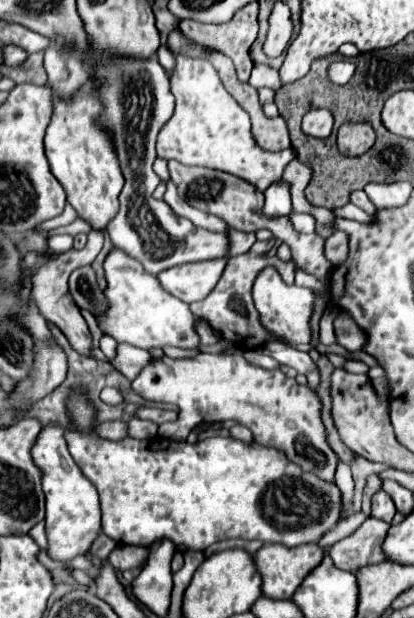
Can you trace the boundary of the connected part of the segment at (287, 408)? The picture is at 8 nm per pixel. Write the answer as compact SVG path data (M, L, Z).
M243 352L227 356L199 354L195 358L179 360L169 356L153 358L131 386L147 400L167 402L179 408L175 422L159 426L161 438L185 440L187 432L203 422L233 420L247 426L257 444L285 452L285 456L289 456L303 472L313 472L315 476L321 476L321 480L335 480L339 458L327 442L327 430L321 418L321 398L309 386L297 384L297 380L285 376L281 370L265 370L249 364Z

